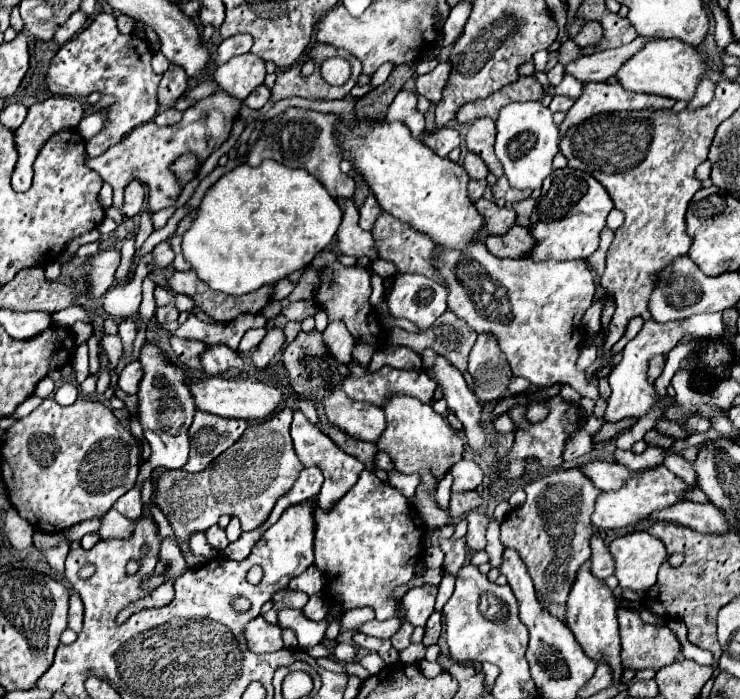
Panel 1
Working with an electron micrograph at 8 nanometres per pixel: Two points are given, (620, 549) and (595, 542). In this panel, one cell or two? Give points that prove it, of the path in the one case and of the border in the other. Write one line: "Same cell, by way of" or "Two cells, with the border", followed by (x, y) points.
Two cells, with the border (608, 544), (610, 554), (612, 554), (612, 556), (614, 557), (615, 562), (614, 575)

